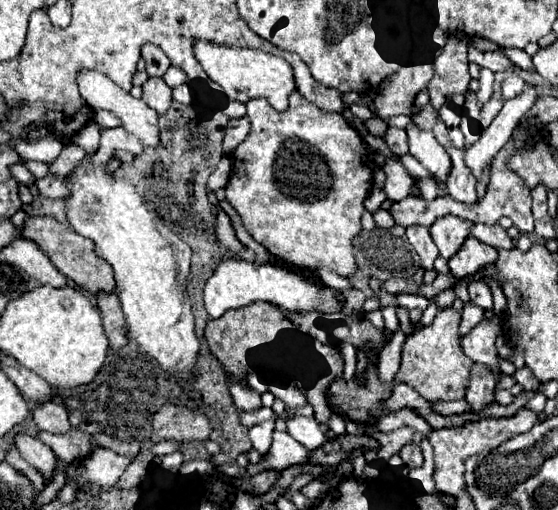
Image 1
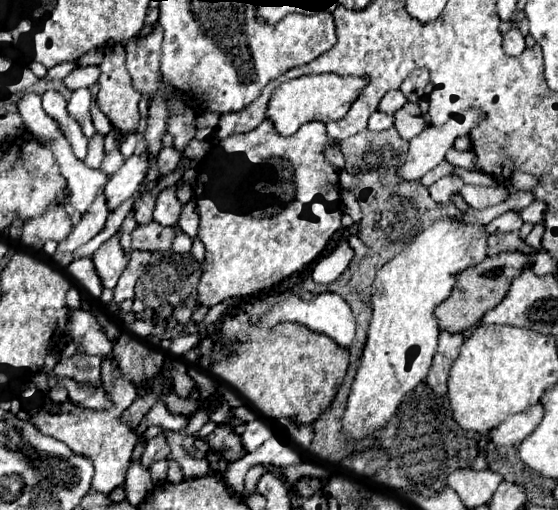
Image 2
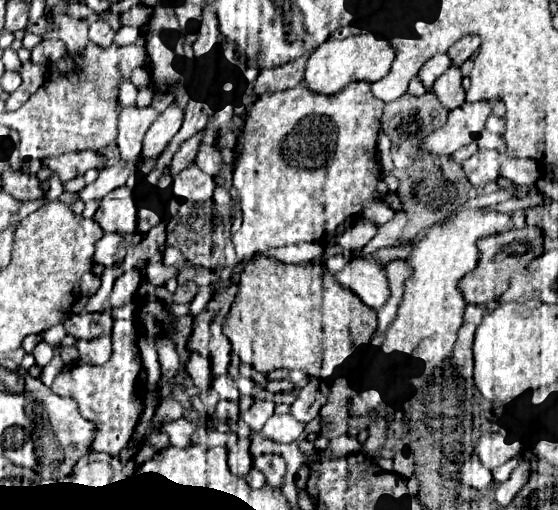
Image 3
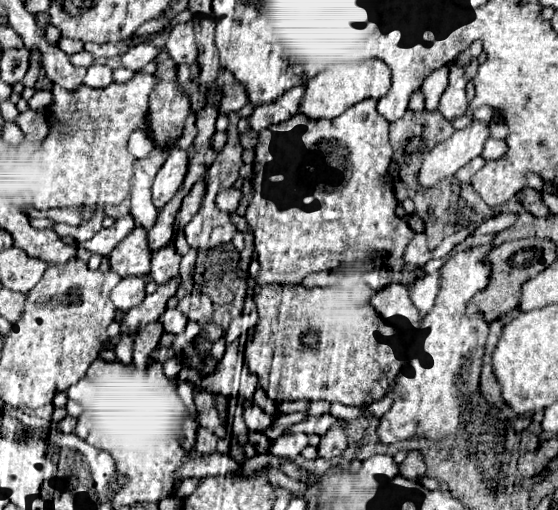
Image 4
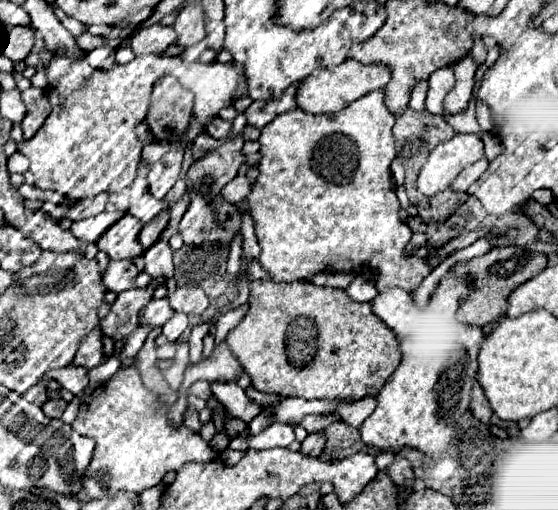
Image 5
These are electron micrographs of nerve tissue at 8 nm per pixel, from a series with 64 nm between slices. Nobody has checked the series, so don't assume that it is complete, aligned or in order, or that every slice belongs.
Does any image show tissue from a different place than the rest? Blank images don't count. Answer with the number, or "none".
none

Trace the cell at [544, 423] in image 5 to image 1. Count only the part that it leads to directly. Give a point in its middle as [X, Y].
[33, 388]

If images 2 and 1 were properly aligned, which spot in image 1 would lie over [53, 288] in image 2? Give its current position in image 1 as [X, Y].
[520, 299]

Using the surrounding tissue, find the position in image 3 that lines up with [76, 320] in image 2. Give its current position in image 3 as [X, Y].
[92, 283]

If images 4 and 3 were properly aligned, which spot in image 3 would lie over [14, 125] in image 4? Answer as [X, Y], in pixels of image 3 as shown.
[10, 69]

